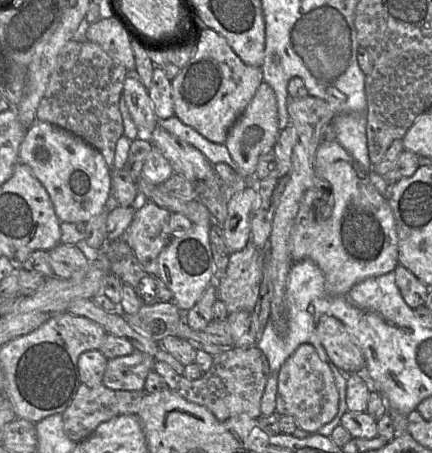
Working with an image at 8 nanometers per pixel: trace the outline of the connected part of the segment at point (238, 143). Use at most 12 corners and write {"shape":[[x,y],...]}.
{"shape":[[263,82],[224,143],[240,168],[226,202],[250,186],[279,133],[277,98]]}

